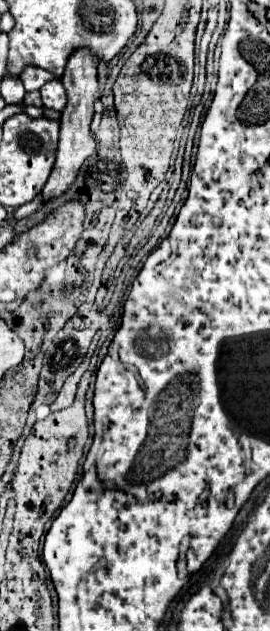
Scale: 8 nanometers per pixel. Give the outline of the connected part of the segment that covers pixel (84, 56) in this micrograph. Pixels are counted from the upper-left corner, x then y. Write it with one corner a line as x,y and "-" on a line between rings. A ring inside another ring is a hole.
89,47
75,49
71,53
71,57
67,59
65,73
61,77
63,87
67,91
67,105
61,113
61,135
59,135
59,149
57,149
55,167
53,167
49,179
43,187
45,201
65,193
73,185
83,161
95,151
95,139
89,131
89,125
91,125
91,117
93,117
93,101
97,99
97,63
99,63
97,55

